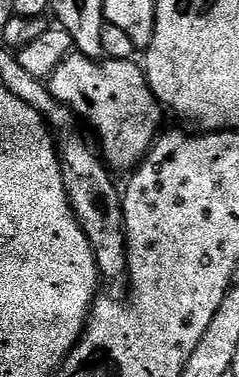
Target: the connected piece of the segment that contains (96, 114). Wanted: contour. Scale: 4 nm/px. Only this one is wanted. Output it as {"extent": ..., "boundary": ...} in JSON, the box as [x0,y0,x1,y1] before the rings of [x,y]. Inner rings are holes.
{"extent":[49,52,164,172],"boundary":[[[72,52],[49,79],[52,94],[75,94],[76,107],[91,106],[87,114],[93,125],[111,126],[111,131],[103,138],[101,158],[115,172],[134,171],[147,157],[161,130],[159,121],[162,120],[164,111],[159,99],[151,91],[144,67],[137,63],[135,60],[96,60],[85,54]]]}

